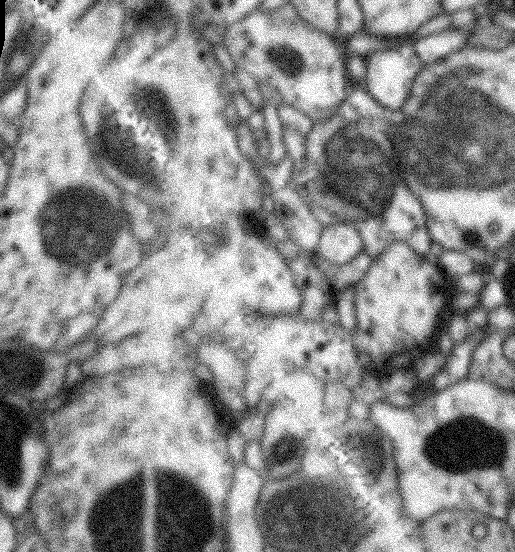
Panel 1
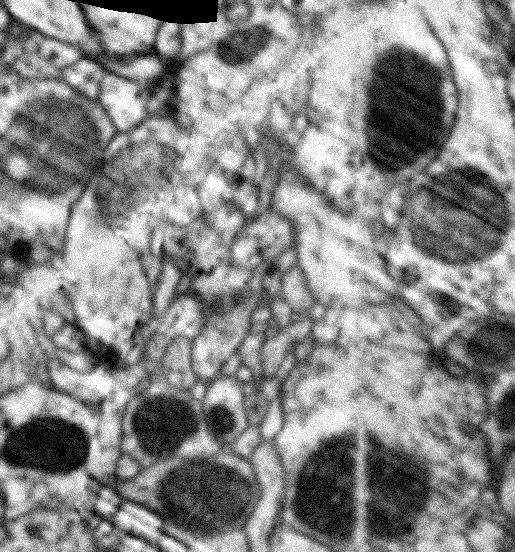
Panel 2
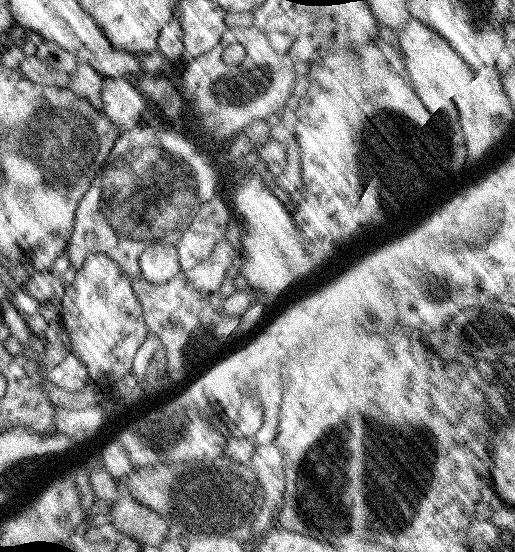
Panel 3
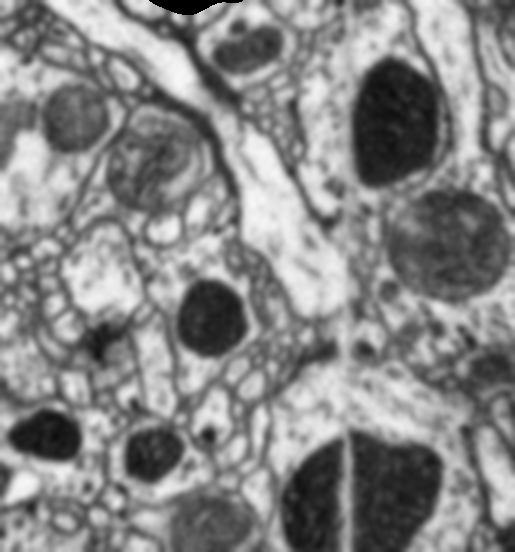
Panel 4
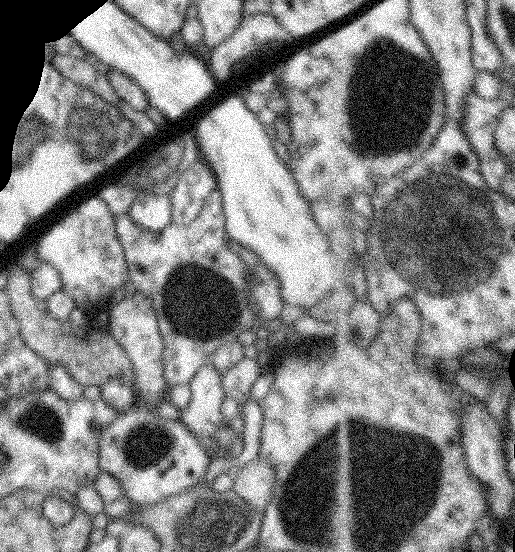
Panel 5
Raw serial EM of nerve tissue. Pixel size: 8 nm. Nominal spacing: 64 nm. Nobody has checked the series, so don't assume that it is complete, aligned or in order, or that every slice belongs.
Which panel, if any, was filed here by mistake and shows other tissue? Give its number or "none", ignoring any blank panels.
none

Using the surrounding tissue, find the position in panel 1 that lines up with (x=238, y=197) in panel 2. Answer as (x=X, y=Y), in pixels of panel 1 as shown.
(x=282, y=234)

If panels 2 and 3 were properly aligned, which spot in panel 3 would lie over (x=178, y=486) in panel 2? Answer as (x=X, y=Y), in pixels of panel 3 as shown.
(x=177, y=486)

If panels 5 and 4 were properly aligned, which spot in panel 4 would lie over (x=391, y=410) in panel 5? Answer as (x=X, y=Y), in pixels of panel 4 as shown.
(x=395, y=415)

